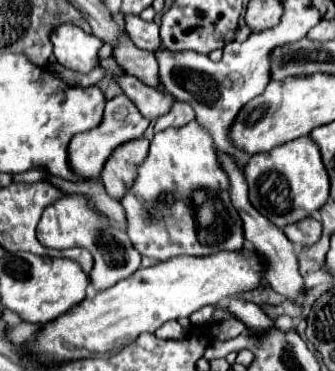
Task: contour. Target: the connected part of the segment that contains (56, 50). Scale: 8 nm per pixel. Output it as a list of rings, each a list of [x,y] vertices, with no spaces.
[[[67,22],[57,26],[49,38],[53,54],[61,66],[83,74],[97,66],[97,52],[103,46],[97,36],[85,34],[79,26]]]

